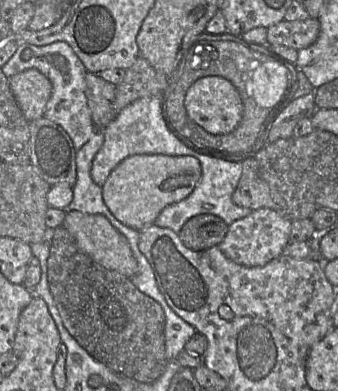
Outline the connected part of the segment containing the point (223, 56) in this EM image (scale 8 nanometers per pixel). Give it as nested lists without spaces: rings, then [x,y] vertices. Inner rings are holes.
[[[204,32],[202,34],[199,34],[197,37],[196,37],[196,40],[197,42],[191,44],[189,46],[189,48],[186,50],[184,56],[181,58],[180,60],[180,66],[179,68],[177,67],[174,71],[174,73],[170,76],[170,82],[169,82],[169,88],[166,89],[166,91],[164,92],[163,94],[163,102],[164,102],[164,117],[168,123],[168,125],[170,126],[170,128],[180,137],[182,138],[183,140],[185,140],[188,145],[189,144],[192,144],[192,141],[191,141],[191,119],[190,117],[188,116],[188,113],[186,111],[186,108],[185,108],[185,105],[184,105],[184,99],[185,99],[185,95],[186,95],[186,92],[187,90],[189,89],[189,87],[195,82],[197,81],[198,79],[200,78],[203,78],[203,77],[206,77],[206,76],[220,76],[220,77],[223,77],[227,80],[229,80],[236,88],[237,90],[239,91],[240,95],[243,95],[243,92],[244,92],[244,87],[246,87],[246,81],[248,82],[248,75],[249,75],[249,78],[250,76],[253,74],[253,71],[251,70],[251,63],[249,64],[246,64],[247,61],[249,61],[250,57],[254,57],[256,56],[257,54],[252,54],[251,56],[251,53],[250,53],[250,50],[247,46],[249,46],[249,44],[254,44],[254,43],[248,43],[247,41],[243,40],[240,36],[234,36],[232,34],[230,34],[229,32],[225,32],[223,34],[209,34],[207,32]]]

